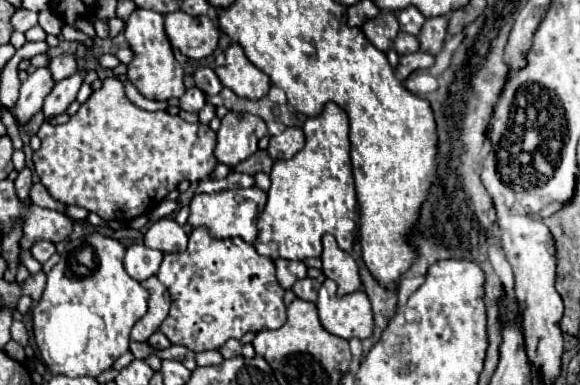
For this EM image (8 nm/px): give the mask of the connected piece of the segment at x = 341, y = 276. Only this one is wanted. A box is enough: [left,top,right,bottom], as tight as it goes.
[322,235,362,295]

